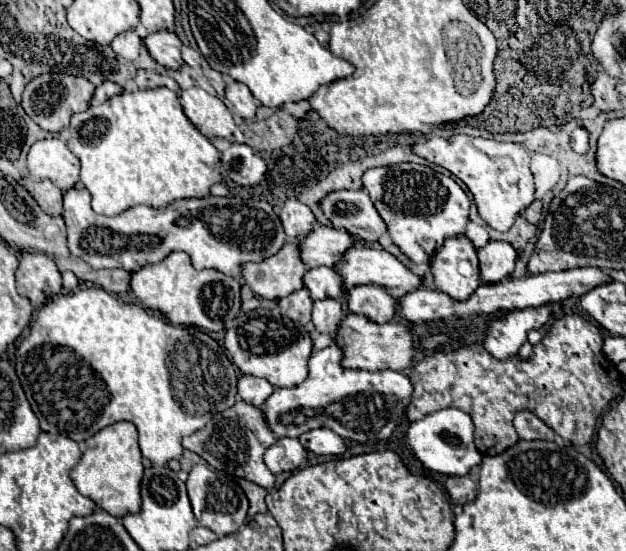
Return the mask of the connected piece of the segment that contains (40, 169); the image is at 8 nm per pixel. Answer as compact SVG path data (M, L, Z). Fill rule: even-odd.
M55 137L41 139L31 147L27 167L33 179L49 179L63 191L71 189L79 181L79 159L61 139Z

